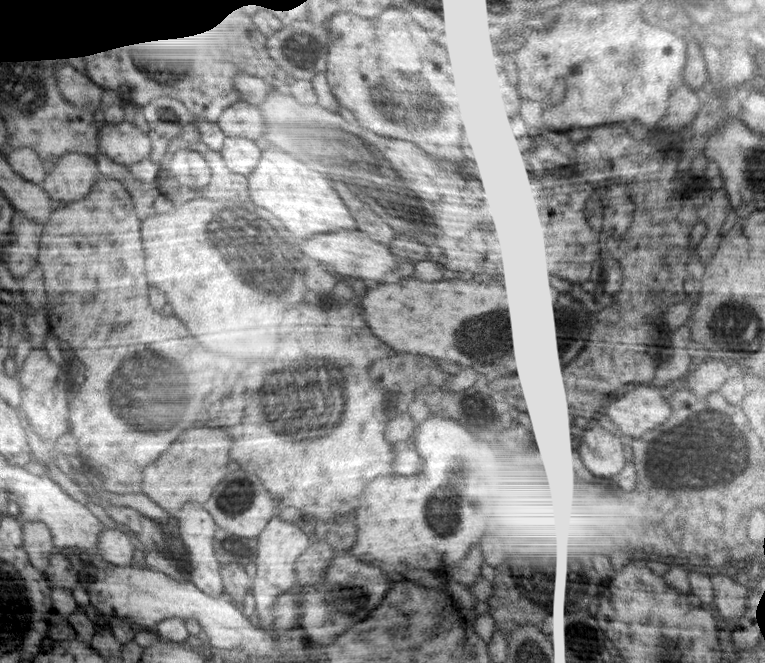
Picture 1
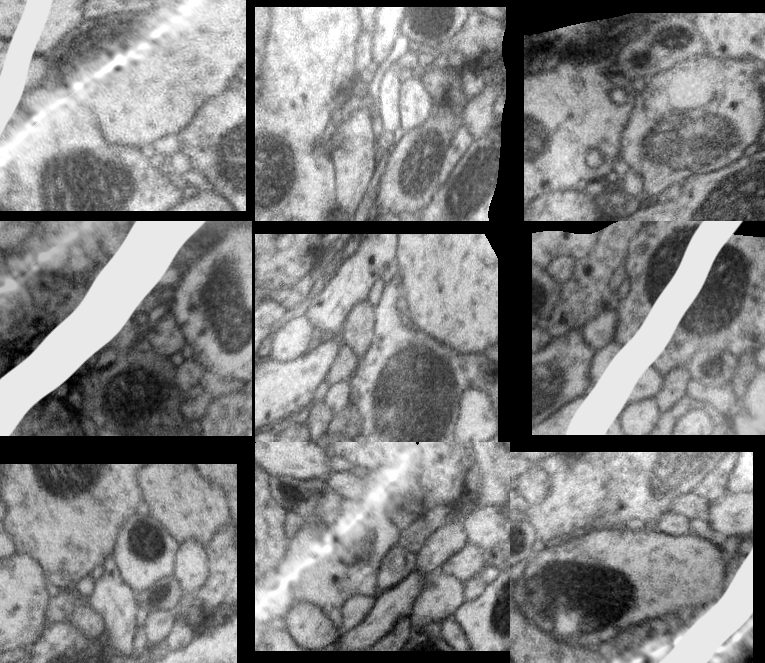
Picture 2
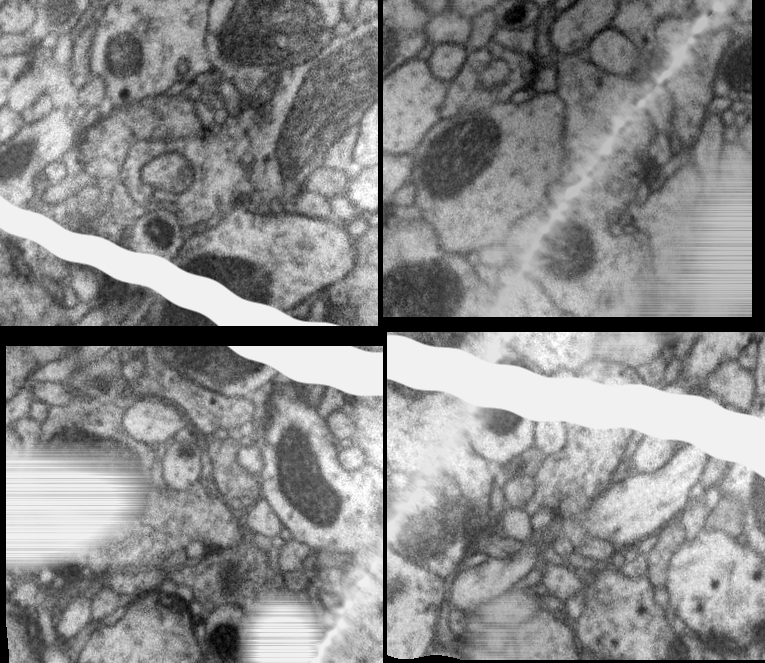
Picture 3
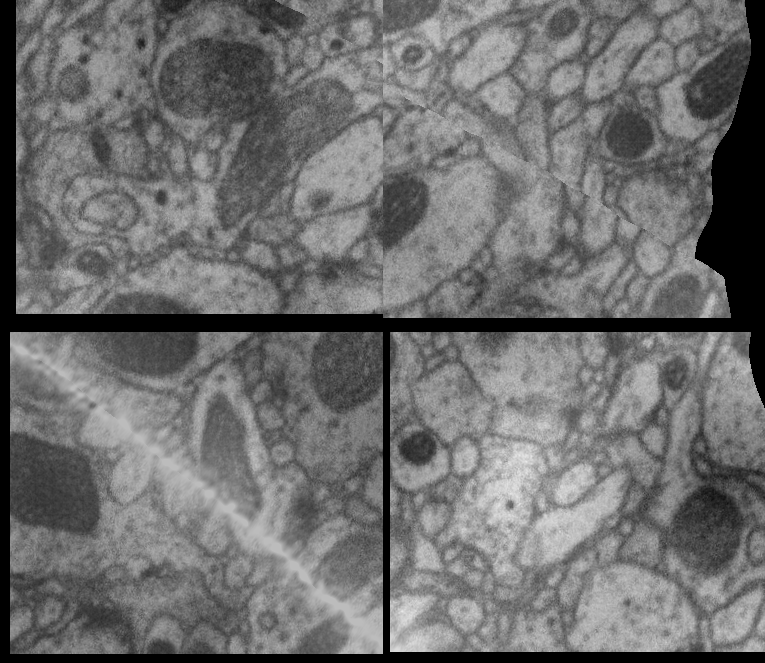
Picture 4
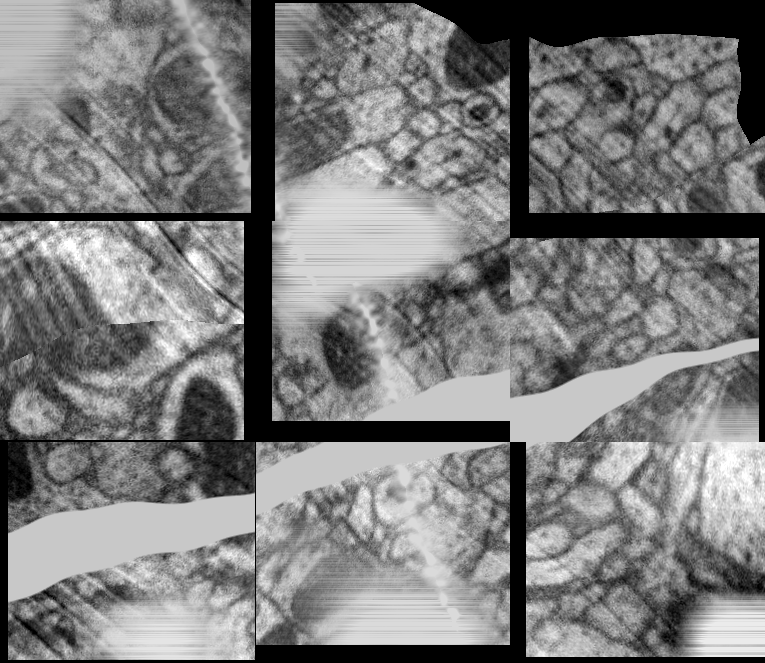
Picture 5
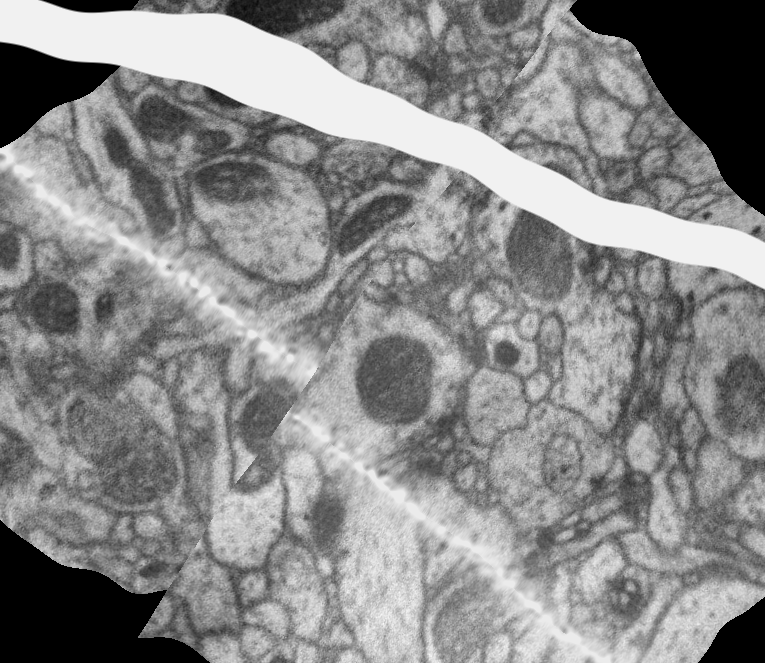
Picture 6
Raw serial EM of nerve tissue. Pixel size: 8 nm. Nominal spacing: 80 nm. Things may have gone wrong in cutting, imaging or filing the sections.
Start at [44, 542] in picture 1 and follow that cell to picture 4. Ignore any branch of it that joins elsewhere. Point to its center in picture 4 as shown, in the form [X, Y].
[624, 449]

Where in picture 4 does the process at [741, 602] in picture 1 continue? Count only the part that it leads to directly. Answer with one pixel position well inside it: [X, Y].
[20, 620]

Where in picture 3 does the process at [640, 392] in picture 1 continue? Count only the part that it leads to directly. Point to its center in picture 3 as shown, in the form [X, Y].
[155, 422]

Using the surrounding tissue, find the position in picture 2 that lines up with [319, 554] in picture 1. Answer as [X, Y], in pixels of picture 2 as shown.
[78, 620]

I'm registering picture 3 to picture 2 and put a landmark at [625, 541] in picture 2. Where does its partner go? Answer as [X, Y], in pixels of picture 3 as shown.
[262, 226]

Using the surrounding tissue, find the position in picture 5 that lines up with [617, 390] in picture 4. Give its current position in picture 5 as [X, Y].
[598, 453]

